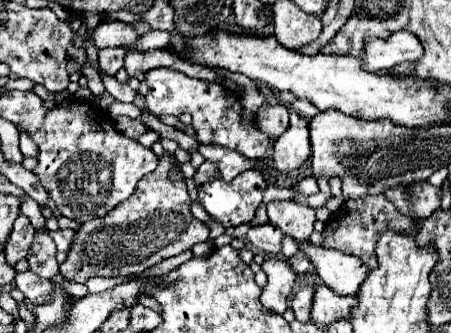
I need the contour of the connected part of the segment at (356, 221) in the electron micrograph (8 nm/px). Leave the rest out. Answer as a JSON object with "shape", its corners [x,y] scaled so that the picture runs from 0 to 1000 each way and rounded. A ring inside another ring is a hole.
{"shape":[[[814,583],[800,595],[769,601],[761,613],[761,625],[752,625],[747,637],[734,643],[734,655],[716,691],[716,739],[721,745],[756,745],[761,739],[765,757],[807,775],[807,787],[818,805],[829,808],[836,802],[831,739],[854,691],[871,691],[885,703],[920,703],[925,673],[916,667],[916,655],[876,631],[871,613],[849,595],[849,583],[836,583],[836,589]]]}

